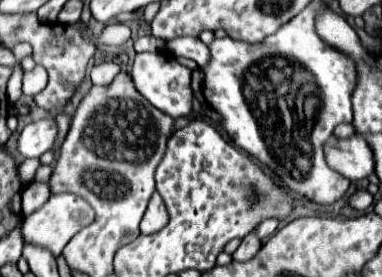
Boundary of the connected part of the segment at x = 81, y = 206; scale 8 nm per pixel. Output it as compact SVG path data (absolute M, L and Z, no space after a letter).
M56 193L50 195L50 199L32 215L28 215L22 223L22 235L26 243L36 243L36 245L44 245L52 251L52 255L60 255L60 251L64 249L64 245L86 225L90 225L94 219L94 211L90 207L90 203L86 199L82 199L80 195L74 193Z

